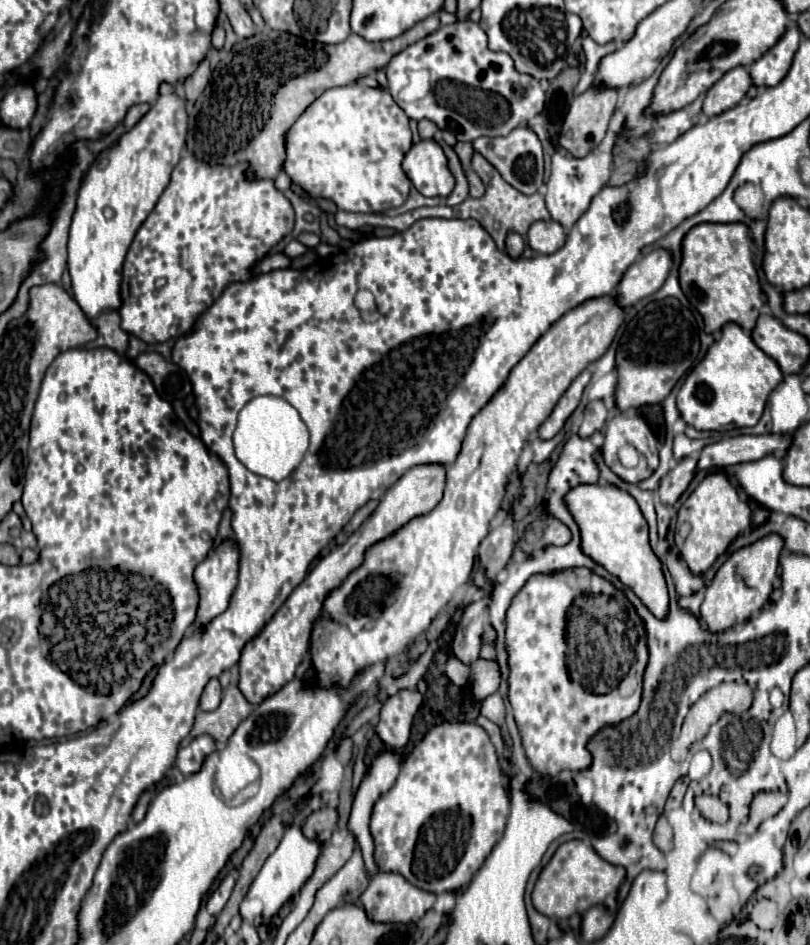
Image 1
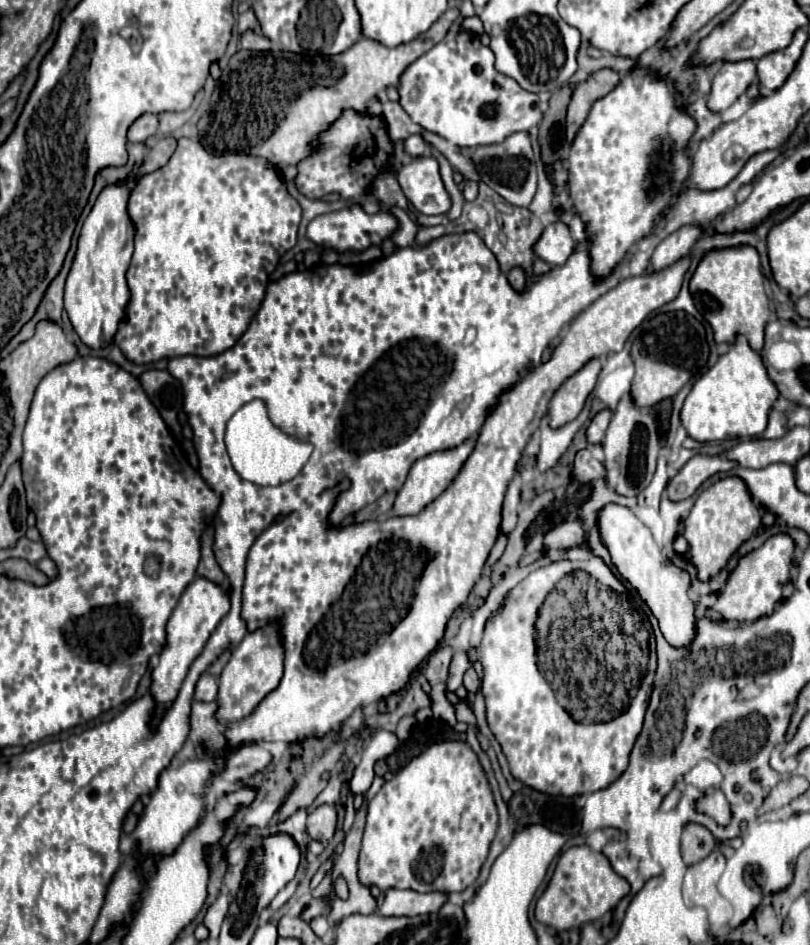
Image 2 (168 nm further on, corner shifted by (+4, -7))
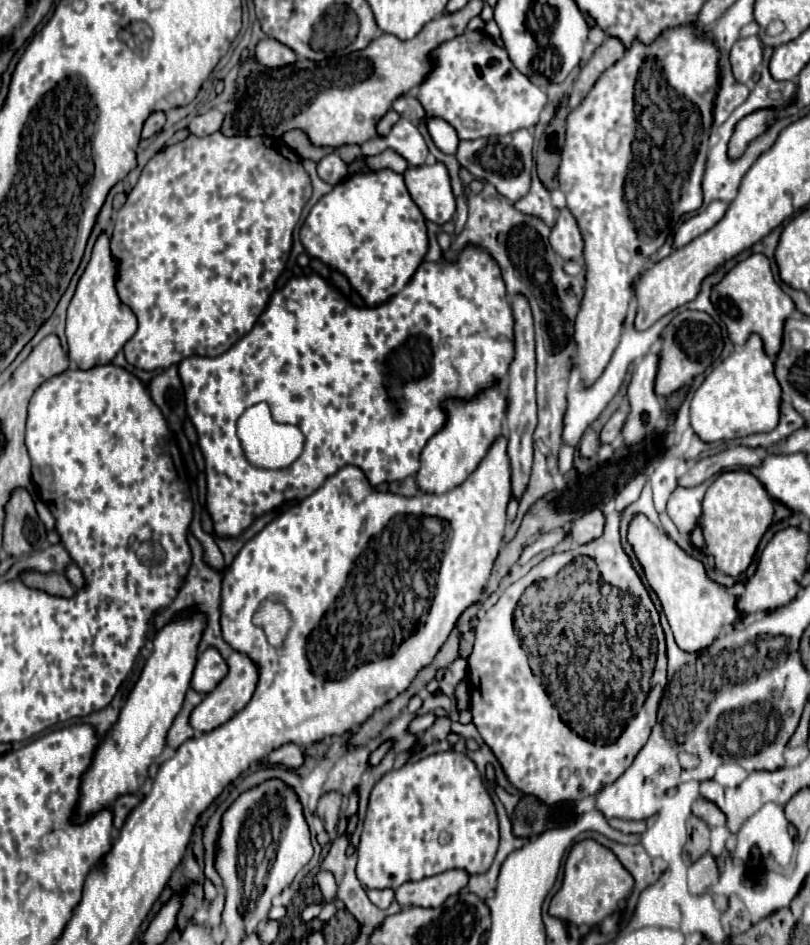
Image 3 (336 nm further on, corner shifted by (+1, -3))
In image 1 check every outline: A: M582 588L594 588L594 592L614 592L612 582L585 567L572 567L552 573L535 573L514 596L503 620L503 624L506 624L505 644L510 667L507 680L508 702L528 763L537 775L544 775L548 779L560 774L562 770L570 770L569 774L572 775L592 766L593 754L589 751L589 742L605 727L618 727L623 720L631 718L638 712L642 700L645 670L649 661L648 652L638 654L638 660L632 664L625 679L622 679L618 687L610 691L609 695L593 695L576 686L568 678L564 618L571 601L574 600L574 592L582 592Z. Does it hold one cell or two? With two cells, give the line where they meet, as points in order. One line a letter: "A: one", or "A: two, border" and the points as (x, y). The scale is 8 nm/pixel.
A: one

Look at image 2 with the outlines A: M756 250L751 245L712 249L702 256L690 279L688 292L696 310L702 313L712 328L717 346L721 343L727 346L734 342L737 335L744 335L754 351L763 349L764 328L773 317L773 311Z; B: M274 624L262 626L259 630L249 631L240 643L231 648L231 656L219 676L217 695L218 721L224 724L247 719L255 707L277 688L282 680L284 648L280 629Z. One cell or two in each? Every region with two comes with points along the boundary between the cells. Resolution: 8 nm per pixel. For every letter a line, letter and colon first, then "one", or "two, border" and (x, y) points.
A: one
B: one

